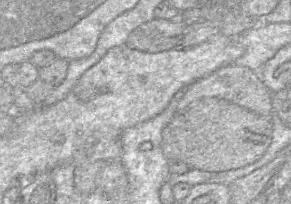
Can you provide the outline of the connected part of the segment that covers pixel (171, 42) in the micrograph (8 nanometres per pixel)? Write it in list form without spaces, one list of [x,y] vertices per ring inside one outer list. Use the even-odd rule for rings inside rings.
[[[181,17],[174,20],[153,19],[133,30],[125,45],[148,53],[178,48],[181,47],[188,25]]]

